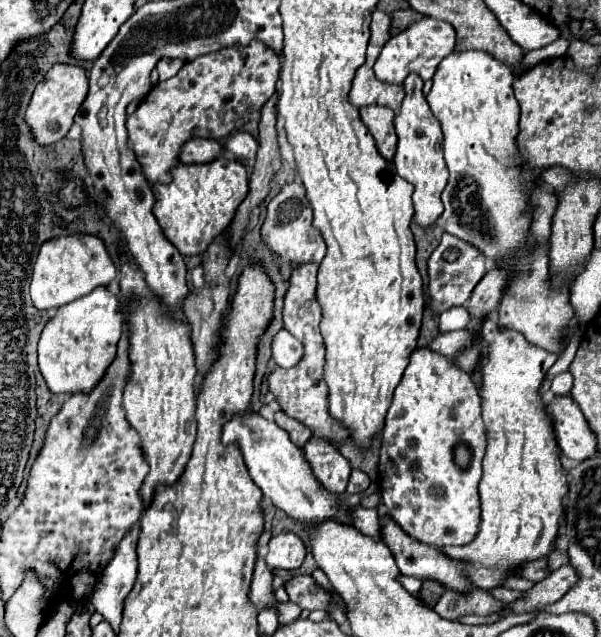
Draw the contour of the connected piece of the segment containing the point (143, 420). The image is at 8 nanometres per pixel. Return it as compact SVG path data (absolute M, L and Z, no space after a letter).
M124 256L120 268L120 290L122 296L136 294L136 302L130 306L130 360L132 376L124 388L124 410L130 426L140 434L140 448L150 472L140 488L140 500L150 506L156 488L172 486L184 474L192 444L196 440L196 418L194 418L194 350L186 322L176 322L164 316L164 308L148 290L140 270L130 266L130 256Z

